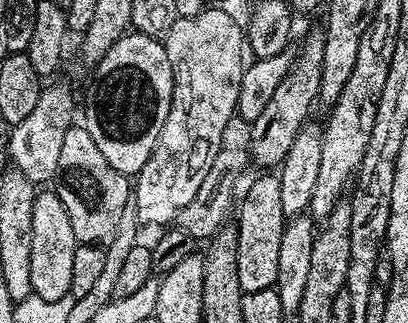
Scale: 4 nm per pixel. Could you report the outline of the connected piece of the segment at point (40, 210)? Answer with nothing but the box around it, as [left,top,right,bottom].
[31,191,77,302]

